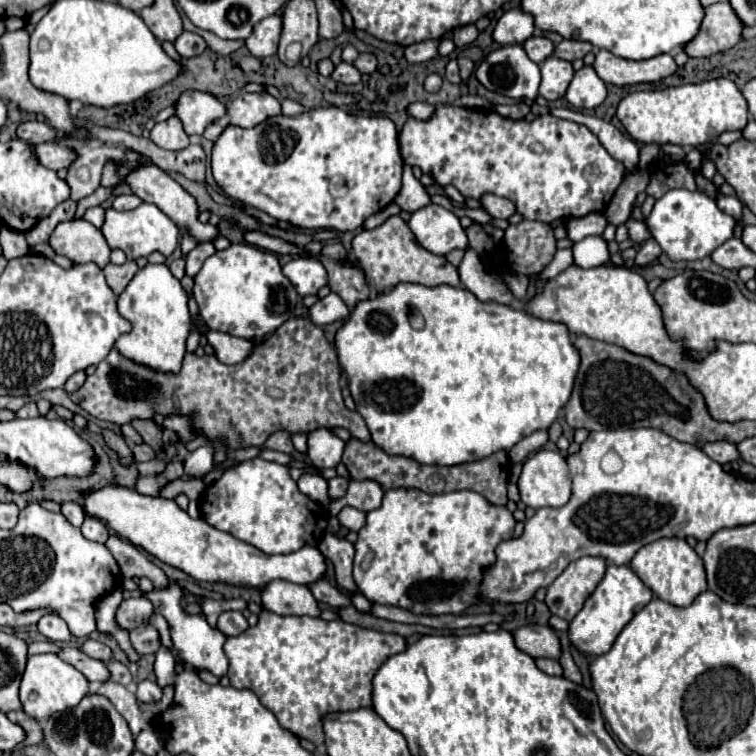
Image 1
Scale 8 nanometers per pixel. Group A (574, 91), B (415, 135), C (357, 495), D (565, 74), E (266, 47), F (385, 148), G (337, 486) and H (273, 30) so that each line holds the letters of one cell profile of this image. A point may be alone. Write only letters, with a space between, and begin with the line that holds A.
A
B
C
D
E H
F
G

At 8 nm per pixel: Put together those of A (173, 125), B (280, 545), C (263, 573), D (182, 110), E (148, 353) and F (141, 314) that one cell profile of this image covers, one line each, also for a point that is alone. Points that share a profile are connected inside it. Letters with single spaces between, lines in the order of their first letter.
A
B
C
D
E F

